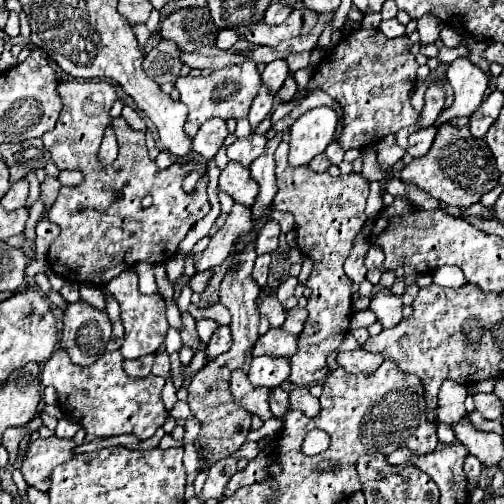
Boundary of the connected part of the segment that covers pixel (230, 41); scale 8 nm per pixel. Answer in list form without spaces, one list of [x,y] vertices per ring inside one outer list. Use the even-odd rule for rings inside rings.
[[[220,29],[216,47],[218,47],[218,49],[230,49],[236,41],[238,41],[238,35],[236,35],[234,29]]]

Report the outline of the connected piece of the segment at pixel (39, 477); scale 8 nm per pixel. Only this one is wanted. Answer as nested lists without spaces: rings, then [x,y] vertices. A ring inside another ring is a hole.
[[[60,437],[36,439],[30,445],[28,455],[22,463],[22,475],[26,483],[40,491],[48,491],[54,467],[72,459],[72,449],[74,449],[72,439],[60,439]]]

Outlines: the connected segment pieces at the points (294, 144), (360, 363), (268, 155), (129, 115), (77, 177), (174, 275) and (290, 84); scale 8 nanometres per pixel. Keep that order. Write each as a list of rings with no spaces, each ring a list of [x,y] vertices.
[[[314,107],[314,109],[306,111],[304,115],[300,115],[294,121],[294,125],[290,127],[290,163],[292,163],[292,167],[308,165],[316,155],[324,153],[324,149],[328,147],[328,143],[334,137],[336,123],[338,123],[338,115],[332,107]]]
[[[354,349],[354,351],[346,351],[346,353],[338,353],[338,365],[344,367],[346,373],[350,375],[358,375],[358,373],[372,373],[380,367],[382,359],[380,355],[372,355],[364,349]]]
[[[284,129],[284,131],[276,131],[276,135],[272,137],[272,139],[268,139],[266,141],[266,147],[264,147],[264,151],[262,151],[262,155],[260,157],[256,157],[254,161],[252,161],[252,165],[250,165],[250,175],[252,175],[252,179],[256,179],[258,183],[260,183],[260,193],[258,193],[258,197],[256,197],[256,203],[252,205],[252,213],[254,213],[254,217],[260,217],[262,213],[264,213],[264,209],[272,203],[272,195],[276,195],[276,177],[274,177],[274,151],[276,151],[276,147],[280,145],[280,141],[282,141],[282,135],[286,133],[288,129]]]
[[[124,105],[124,109],[122,109],[122,117],[124,117],[134,129],[142,129],[142,127],[144,127],[144,121],[138,117],[138,113],[136,113],[130,105]]]
[[[60,171],[58,176],[60,183],[66,186],[77,186],[83,179],[83,175],[80,171]]]
[[[173,258],[166,263],[168,279],[172,284],[176,283],[184,274],[184,258]]]
[[[288,77],[288,79],[284,81],[284,85],[282,85],[282,89],[278,91],[278,99],[280,99],[282,103],[288,103],[290,99],[294,99],[296,91],[298,91],[298,87],[296,87],[296,81],[294,81],[292,77]]]

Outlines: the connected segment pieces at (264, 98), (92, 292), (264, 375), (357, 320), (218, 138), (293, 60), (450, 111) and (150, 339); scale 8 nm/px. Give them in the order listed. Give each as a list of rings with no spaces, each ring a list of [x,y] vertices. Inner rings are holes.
[[[262,85],[260,91],[258,91],[258,95],[252,101],[252,107],[250,107],[250,115],[248,115],[250,125],[256,127],[264,117],[268,117],[272,105],[274,105],[274,95],[268,91],[266,85]]]
[[[82,283],[82,285],[80,285],[80,297],[84,297],[88,303],[92,303],[94,307],[98,307],[100,310],[106,309],[104,295],[102,295],[101,289],[96,287],[96,285]]]
[[[256,357],[250,363],[248,379],[254,387],[276,387],[282,385],[290,371],[288,357]]]
[[[366,309],[366,311],[358,311],[358,313],[354,313],[354,315],[352,315],[352,319],[350,319],[350,329],[370,327],[374,321],[376,321],[376,317],[372,315],[372,311],[370,311],[370,309]]]
[[[212,117],[208,119],[208,123],[204,123],[200,127],[200,131],[192,137],[192,149],[196,153],[200,153],[206,159],[212,159],[216,155],[216,151],[220,149],[220,145],[224,143],[224,137],[228,135],[226,131],[226,121],[220,117]]]
[[[302,51],[302,53],[290,53],[286,57],[290,71],[298,71],[298,69],[306,69],[310,63],[310,51]]]
[[[456,59],[450,65],[446,77],[454,89],[454,103],[438,115],[434,123],[436,127],[456,117],[470,117],[472,111],[476,111],[476,107],[482,103],[488,85],[486,73],[468,59]]]
[[[128,269],[128,271],[122,271],[120,275],[116,275],[112,281],[106,283],[106,291],[114,295],[114,299],[118,301],[120,305],[120,319],[124,323],[124,343],[120,347],[120,353],[124,359],[138,359],[142,355],[148,355],[148,353],[156,353],[156,349],[164,343],[164,337],[166,337],[166,331],[168,331],[168,321],[166,321],[166,315],[164,315],[164,309],[166,309],[166,303],[162,299],[162,295],[142,295],[138,291],[138,275]]]

